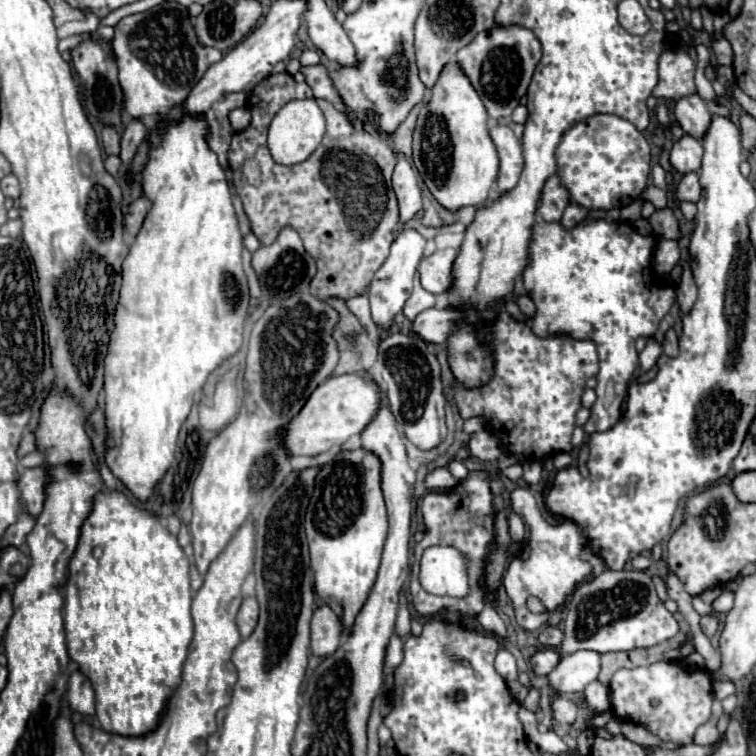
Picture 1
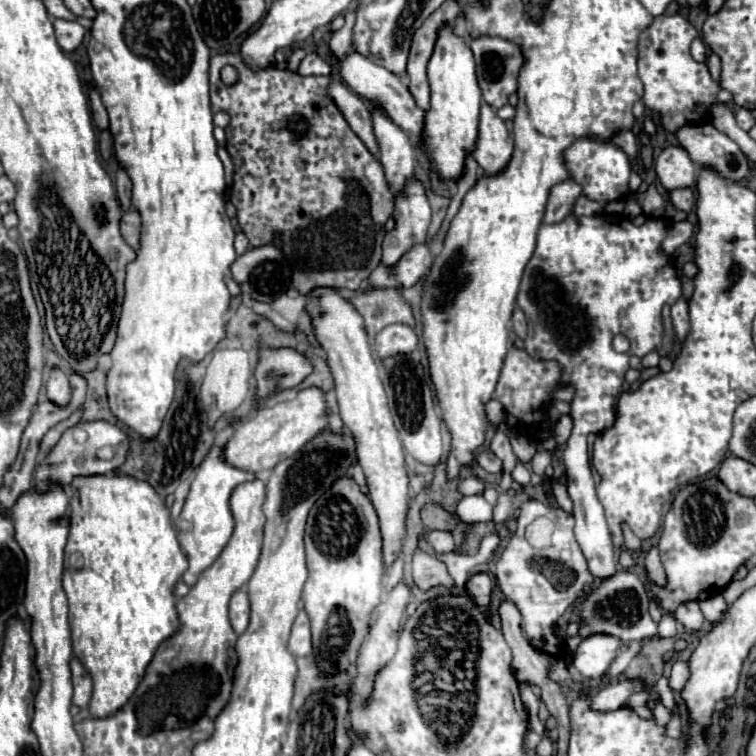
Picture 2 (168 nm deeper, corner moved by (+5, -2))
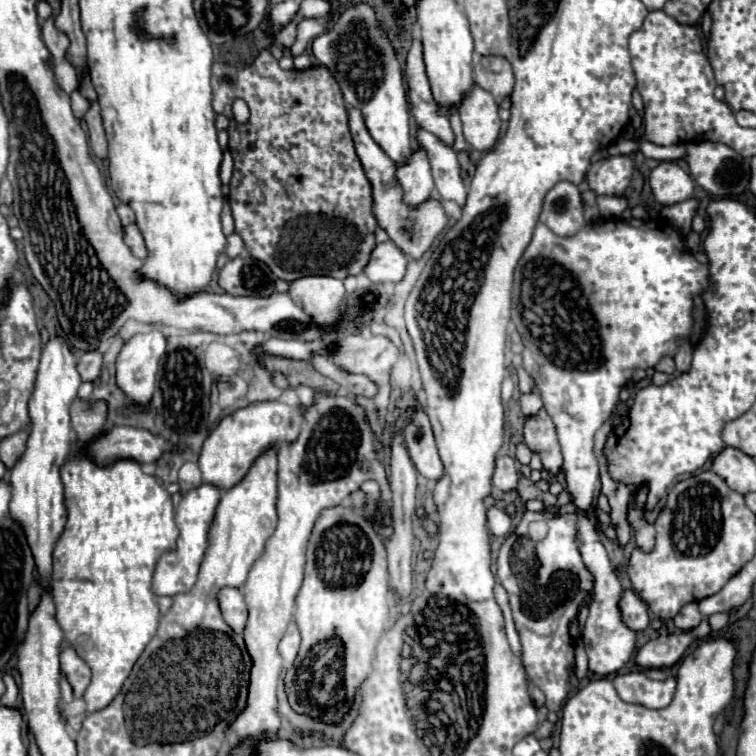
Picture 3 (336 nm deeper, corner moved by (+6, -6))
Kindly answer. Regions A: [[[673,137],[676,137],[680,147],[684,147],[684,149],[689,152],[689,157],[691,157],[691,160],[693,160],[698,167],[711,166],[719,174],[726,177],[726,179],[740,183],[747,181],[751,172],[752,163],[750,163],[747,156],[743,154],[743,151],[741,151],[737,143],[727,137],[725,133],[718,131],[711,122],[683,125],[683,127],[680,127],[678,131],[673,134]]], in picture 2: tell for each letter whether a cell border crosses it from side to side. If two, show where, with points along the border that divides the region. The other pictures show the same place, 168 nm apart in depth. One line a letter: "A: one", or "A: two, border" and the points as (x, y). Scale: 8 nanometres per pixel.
A: one

